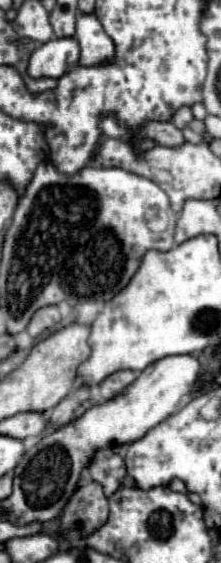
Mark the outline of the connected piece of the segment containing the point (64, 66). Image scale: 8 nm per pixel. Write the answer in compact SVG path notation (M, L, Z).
M54 39L38 47L28 61L28 75L32 79L52 77L60 79L78 63L78 43L70 39Z

